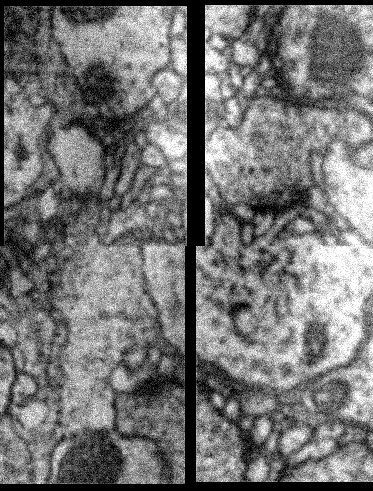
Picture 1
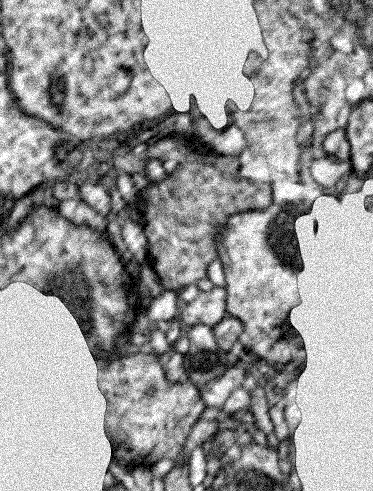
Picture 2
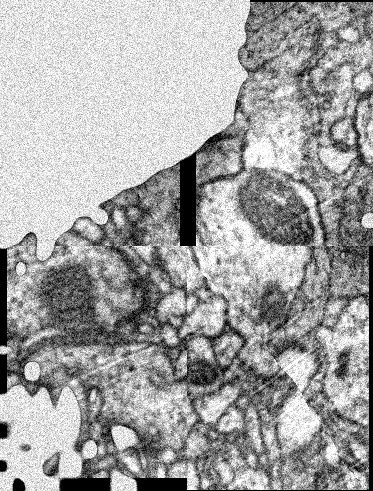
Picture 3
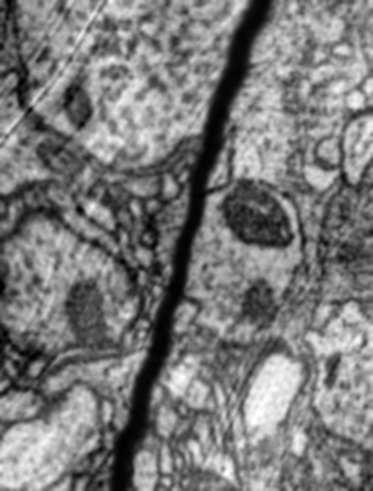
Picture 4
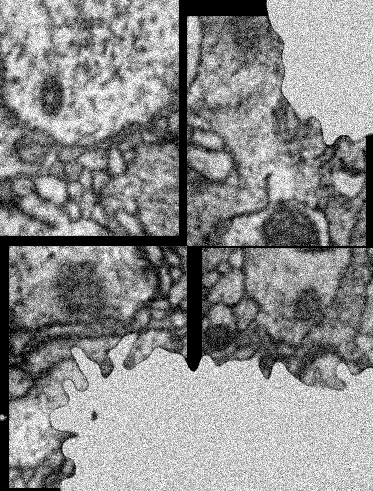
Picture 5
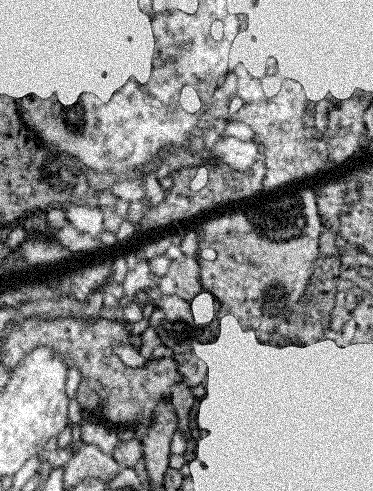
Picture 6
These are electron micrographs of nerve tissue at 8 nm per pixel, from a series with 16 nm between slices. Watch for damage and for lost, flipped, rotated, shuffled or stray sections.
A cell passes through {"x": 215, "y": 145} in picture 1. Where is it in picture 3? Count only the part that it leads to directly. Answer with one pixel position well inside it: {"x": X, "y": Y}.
{"x": 139, "y": 413}

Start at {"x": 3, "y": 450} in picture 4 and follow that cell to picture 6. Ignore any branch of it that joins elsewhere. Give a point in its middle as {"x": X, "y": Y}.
{"x": 34, "y": 406}

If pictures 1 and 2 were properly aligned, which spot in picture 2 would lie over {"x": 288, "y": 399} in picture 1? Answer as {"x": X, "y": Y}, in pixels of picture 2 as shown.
{"x": 103, "y": 157}

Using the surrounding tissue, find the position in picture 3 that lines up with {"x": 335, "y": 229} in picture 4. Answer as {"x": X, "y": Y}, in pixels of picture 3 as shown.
{"x": 356, "y": 216}

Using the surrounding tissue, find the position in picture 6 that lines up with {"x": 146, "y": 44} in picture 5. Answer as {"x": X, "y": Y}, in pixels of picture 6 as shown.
{"x": 174, "y": 54}

